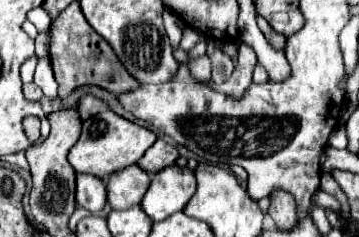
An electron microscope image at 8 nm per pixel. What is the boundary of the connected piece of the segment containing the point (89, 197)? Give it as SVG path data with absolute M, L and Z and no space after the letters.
M77 175L77 205L83 209L89 209L93 213L99 213L107 203L105 183L97 179L95 175Z

